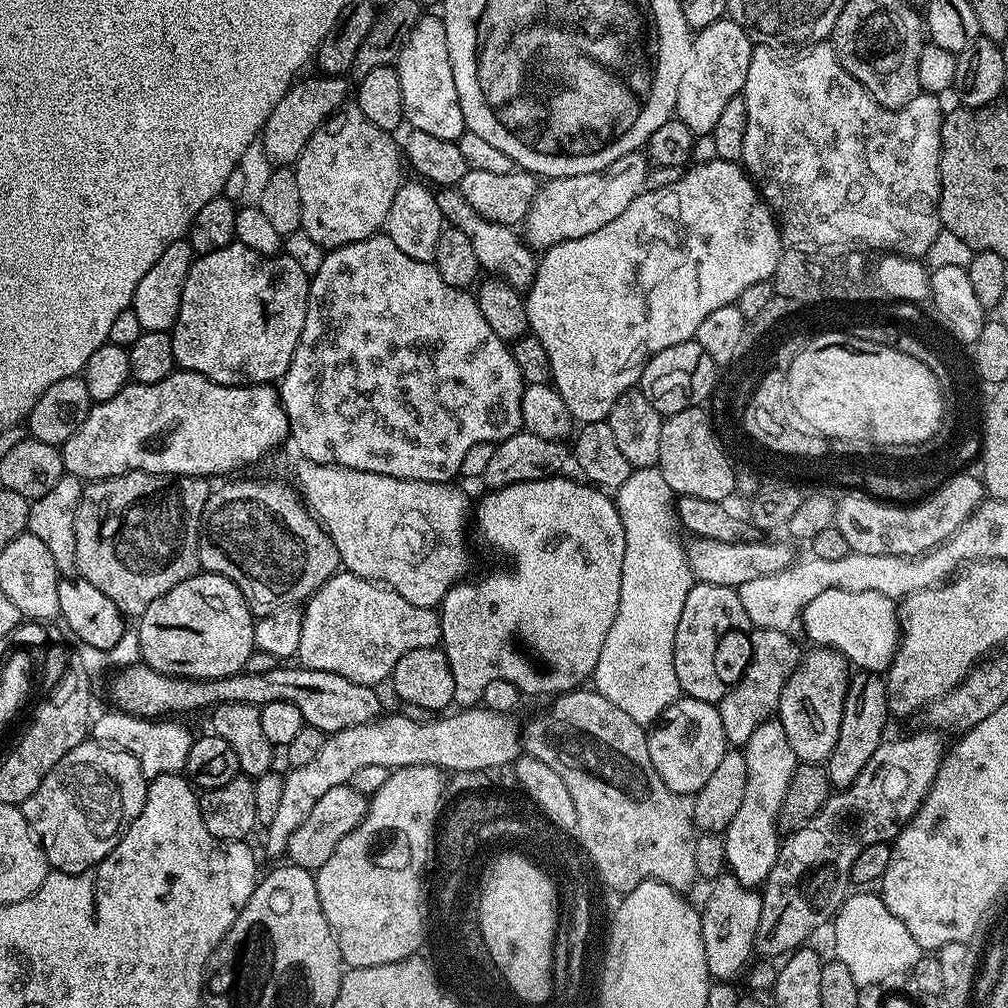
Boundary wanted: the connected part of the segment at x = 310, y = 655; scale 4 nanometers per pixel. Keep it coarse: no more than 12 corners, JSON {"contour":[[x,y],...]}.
{"contour":[[337,571],[302,611],[310,670],[380,686],[436,608]]}

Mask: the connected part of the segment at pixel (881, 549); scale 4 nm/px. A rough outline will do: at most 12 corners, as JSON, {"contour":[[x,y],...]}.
{"contour":[[957,471],[901,506],[863,490],[836,500],[858,554],[923,556],[986,499]]}

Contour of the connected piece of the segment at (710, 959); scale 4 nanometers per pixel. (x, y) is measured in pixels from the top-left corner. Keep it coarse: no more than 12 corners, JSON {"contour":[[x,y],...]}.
{"contour":[[721,876],[700,912],[713,981],[754,956],[761,893]]}

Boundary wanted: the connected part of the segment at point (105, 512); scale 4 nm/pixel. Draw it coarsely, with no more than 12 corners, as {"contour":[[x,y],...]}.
{"contour":[[198,476],[91,481],[76,570],[128,618],[201,571]]}

